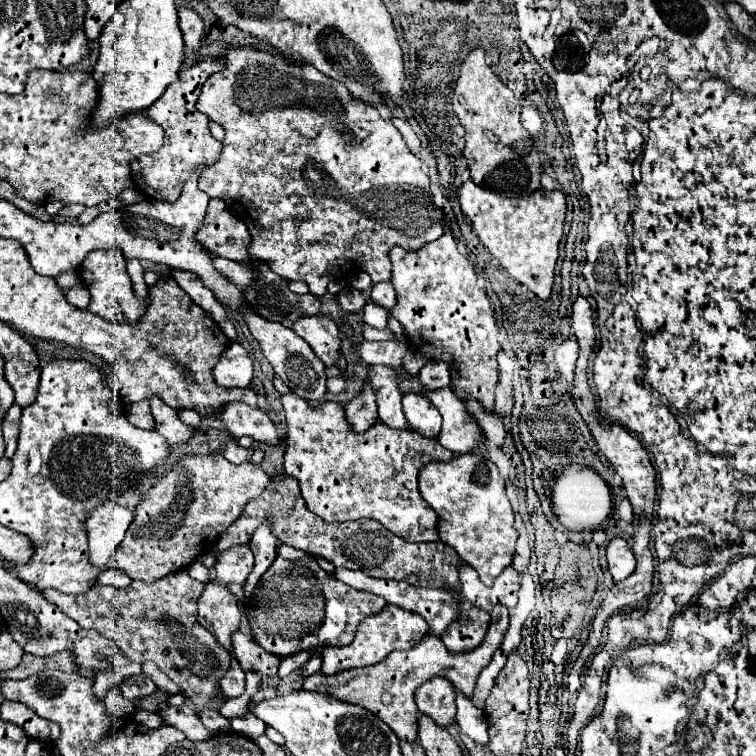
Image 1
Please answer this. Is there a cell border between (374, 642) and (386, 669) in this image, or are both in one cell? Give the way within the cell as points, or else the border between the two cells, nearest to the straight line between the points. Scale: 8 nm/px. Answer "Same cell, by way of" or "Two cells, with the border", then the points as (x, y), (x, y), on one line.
Two cells, with the border (330, 676), (344, 672), (346, 669), (359, 669), (378, 664), (393, 650), (414, 648), (425, 636), (430, 635)

